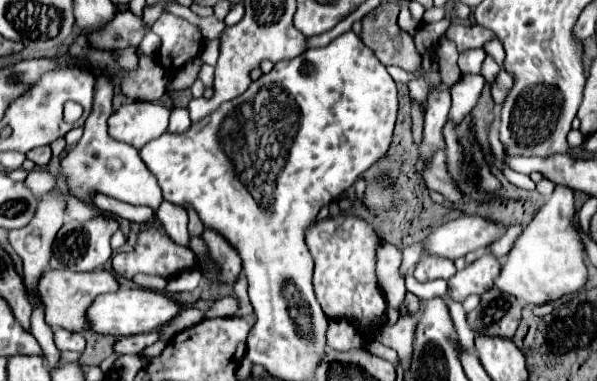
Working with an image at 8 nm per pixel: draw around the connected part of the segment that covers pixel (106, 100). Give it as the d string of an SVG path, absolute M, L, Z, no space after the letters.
M101 75L97 79L93 111L85 121L83 137L73 147L73 151L69 151L69 155L61 161L63 175L67 177L71 191L79 199L85 199L89 203L91 203L91 193L103 193L103 195L109 195L117 201L129 203L129 205L147 205L151 209L157 209L159 203L163 201L161 189L159 189L155 177L145 167L145 163L139 159L137 149L111 139L107 133L107 119L113 113L111 97L113 97L113 85L109 83L107 77Z

